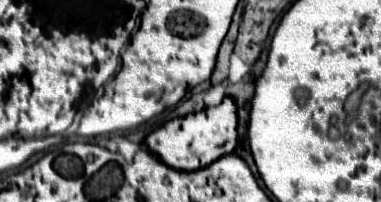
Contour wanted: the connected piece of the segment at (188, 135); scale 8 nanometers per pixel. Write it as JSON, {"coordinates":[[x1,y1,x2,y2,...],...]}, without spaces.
{"coordinates":[[224,97,224,101,216,107,206,107,204,111,190,113,186,117,178,117,164,123,144,139,144,145,162,163,168,163,168,167,182,171,196,171,236,149,238,143,236,123,238,123,236,105,230,97]]}

